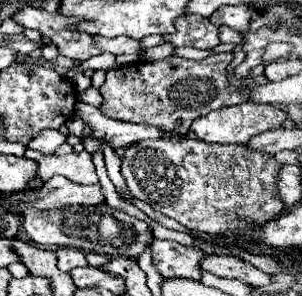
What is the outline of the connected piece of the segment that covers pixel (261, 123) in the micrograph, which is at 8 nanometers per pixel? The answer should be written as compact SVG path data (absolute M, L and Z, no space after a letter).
M252 101L240 103L240 105L232 105L232 107L224 107L218 111L208 113L206 117L200 117L192 123L192 131L198 135L200 141L206 143L220 143L220 145L228 145L228 143L246 143L250 137L264 133L264 131L272 131L272 129L280 129L282 123L286 121L286 113L276 107L276 105L258 105Z

